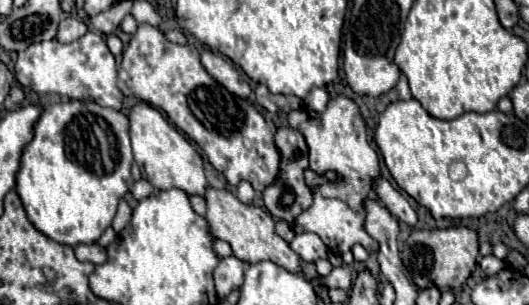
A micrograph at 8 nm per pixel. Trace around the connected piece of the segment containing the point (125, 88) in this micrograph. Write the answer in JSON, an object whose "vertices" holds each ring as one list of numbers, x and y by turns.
{"vertices":[[140,24,124,50,118,88,126,96,164,110,180,130,196,140,210,164,222,172,232,186,240,180,248,180,256,192,262,192,276,180,280,154,264,116,250,102,230,94,204,70,200,50,194,44,172,44,154,26]]}

